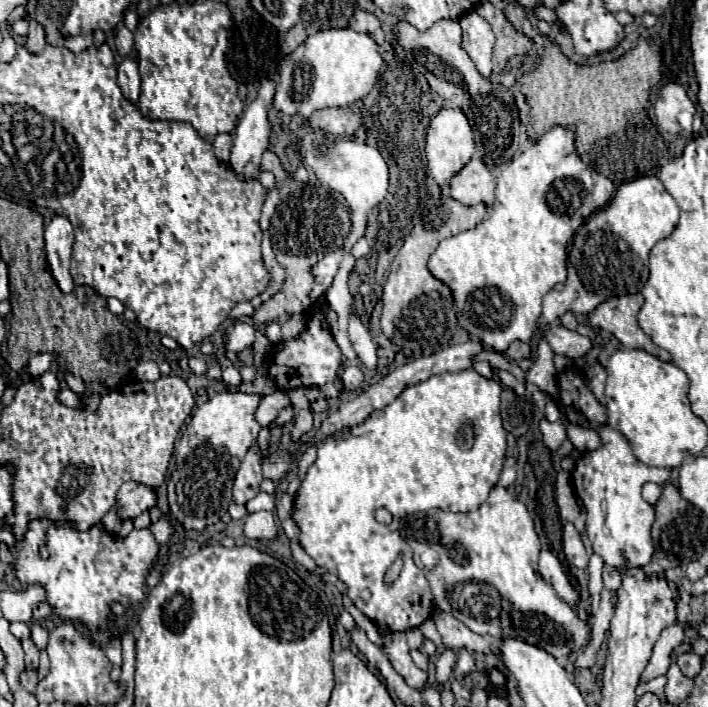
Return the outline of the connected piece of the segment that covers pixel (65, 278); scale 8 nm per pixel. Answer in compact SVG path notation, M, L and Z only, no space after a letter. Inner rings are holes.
M55 216L45 228L45 250L51 272L63 292L73 290L73 280L69 274L71 250L73 250L73 226L67 216Z

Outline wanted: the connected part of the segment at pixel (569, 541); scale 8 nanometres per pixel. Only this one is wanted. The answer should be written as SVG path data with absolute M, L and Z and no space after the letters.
M573 524L563 526L563 550L567 556L567 562L575 568L587 568L589 554L585 552L585 546L581 542L579 532L575 530Z

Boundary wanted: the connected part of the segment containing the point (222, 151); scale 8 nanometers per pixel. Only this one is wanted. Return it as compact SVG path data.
M219 134L219 136L215 136L213 146L215 146L215 156L217 156L221 162L227 162L227 160L229 160L231 146L233 146L231 134Z

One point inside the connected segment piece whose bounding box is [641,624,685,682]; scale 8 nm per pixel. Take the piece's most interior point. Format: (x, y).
(671, 638)

